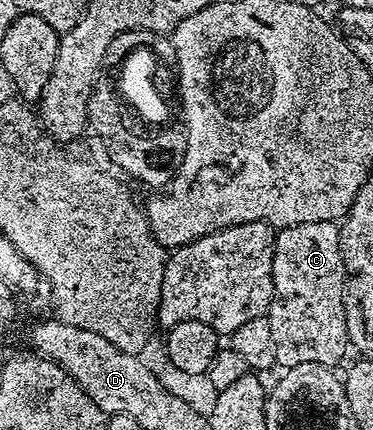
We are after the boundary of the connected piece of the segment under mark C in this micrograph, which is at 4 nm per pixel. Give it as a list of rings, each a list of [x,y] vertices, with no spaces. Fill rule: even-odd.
[[[307,221],[303,225],[282,227],[273,241],[273,300],[269,306],[271,341],[275,344],[276,366],[323,365],[336,368],[350,350],[345,320],[345,266],[339,249],[341,232],[336,222]]]

